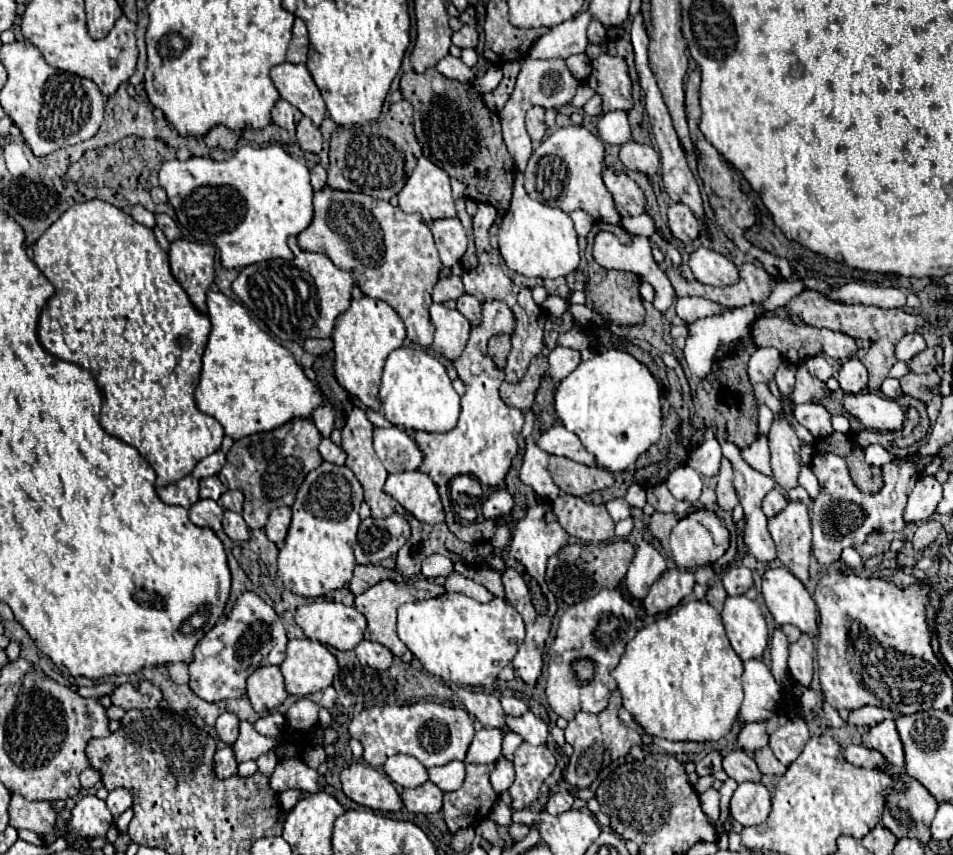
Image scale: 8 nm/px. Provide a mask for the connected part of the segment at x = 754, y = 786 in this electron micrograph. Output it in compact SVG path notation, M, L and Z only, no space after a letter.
M741 782L729 802L729 812L743 826L757 826L771 812L769 796L769 790L761 782Z

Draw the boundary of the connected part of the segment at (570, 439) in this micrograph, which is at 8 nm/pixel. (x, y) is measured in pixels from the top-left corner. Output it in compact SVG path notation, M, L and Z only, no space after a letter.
M553 424L547 430L541 430L539 436L535 438L537 446L549 454L555 456L567 456L575 462L587 464L587 466L595 466L593 456L589 456L589 452L585 452L583 444L577 440L577 436L573 432L569 432L563 424Z

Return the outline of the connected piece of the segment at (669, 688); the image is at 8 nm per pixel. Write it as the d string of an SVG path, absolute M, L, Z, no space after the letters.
M693 600L677 606L653 624L641 628L635 638L627 642L625 654L613 670L613 678L623 696L623 708L631 712L633 720L641 724L649 736L673 742L713 742L723 738L737 720L743 702L741 674L743 662L729 644L721 616L705 600Z

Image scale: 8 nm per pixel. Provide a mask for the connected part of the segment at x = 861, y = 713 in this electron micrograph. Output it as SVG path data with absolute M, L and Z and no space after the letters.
M863 706L855 712L849 714L847 718L847 724L853 724L853 726L875 726L887 718L891 720L897 720L901 714L897 712L891 712L887 708L877 708L877 706Z

